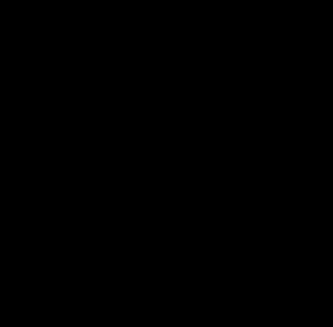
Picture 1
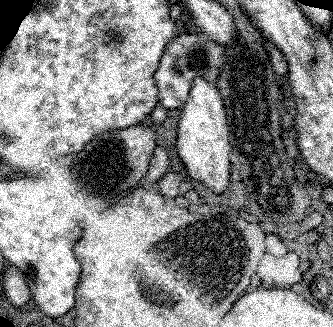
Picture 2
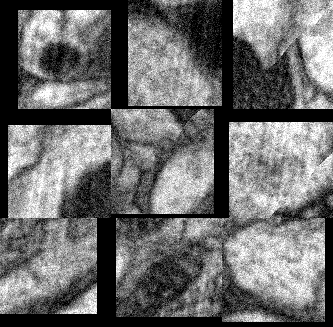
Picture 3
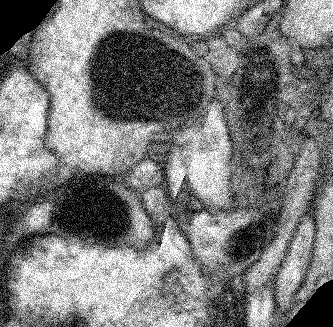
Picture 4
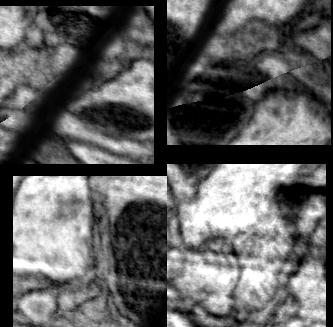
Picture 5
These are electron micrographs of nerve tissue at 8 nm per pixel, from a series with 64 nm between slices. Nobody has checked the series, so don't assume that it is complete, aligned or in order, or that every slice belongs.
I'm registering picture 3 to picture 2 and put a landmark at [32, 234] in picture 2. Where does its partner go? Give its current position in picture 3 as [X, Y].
[297, 258]

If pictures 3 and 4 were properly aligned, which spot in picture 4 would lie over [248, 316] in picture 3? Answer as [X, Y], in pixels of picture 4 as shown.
[26, 218]

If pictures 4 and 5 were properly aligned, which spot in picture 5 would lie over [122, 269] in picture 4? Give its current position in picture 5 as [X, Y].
[216, 193]

